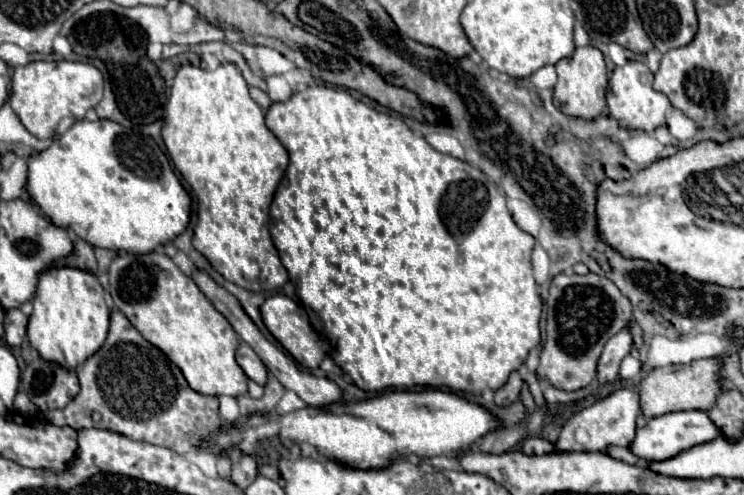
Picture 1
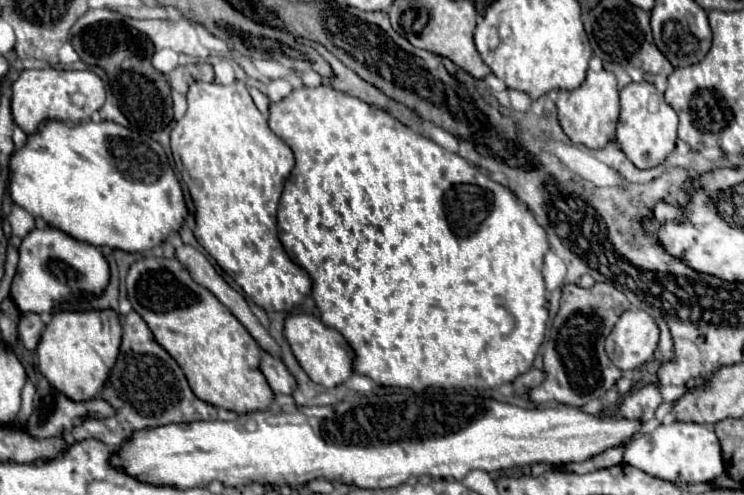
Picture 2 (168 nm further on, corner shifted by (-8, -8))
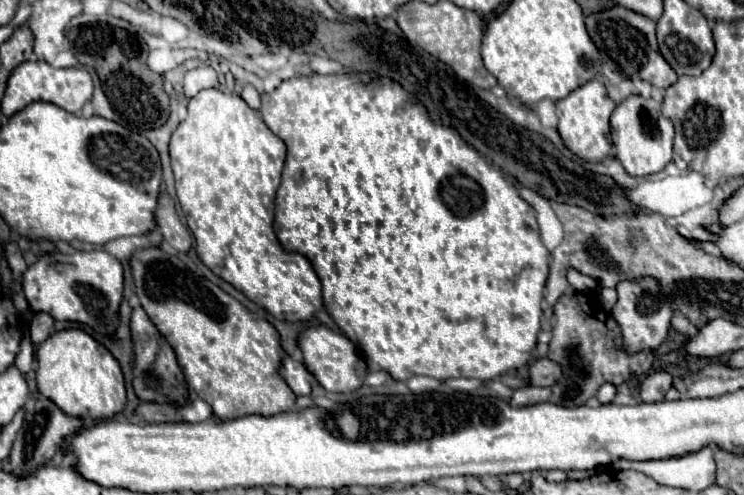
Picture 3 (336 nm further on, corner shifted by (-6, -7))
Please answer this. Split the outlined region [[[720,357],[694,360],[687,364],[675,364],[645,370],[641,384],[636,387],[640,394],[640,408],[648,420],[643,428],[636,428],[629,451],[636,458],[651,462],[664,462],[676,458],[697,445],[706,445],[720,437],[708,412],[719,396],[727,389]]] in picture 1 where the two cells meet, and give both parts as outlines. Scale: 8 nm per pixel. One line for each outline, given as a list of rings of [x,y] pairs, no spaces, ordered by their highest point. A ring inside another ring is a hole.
[[[720,357],[694,360],[687,364],[675,364],[645,370],[641,384],[636,387],[640,394],[640,408],[648,420],[670,412],[701,410],[709,412],[719,396],[727,389]]]
[[[701,410],[670,412],[650,418],[643,428],[636,428],[635,438],[632,438],[628,449],[636,458],[646,460],[648,463],[664,462],[694,449],[694,446],[714,442],[715,438],[720,436],[719,429],[716,429],[707,412]]]

